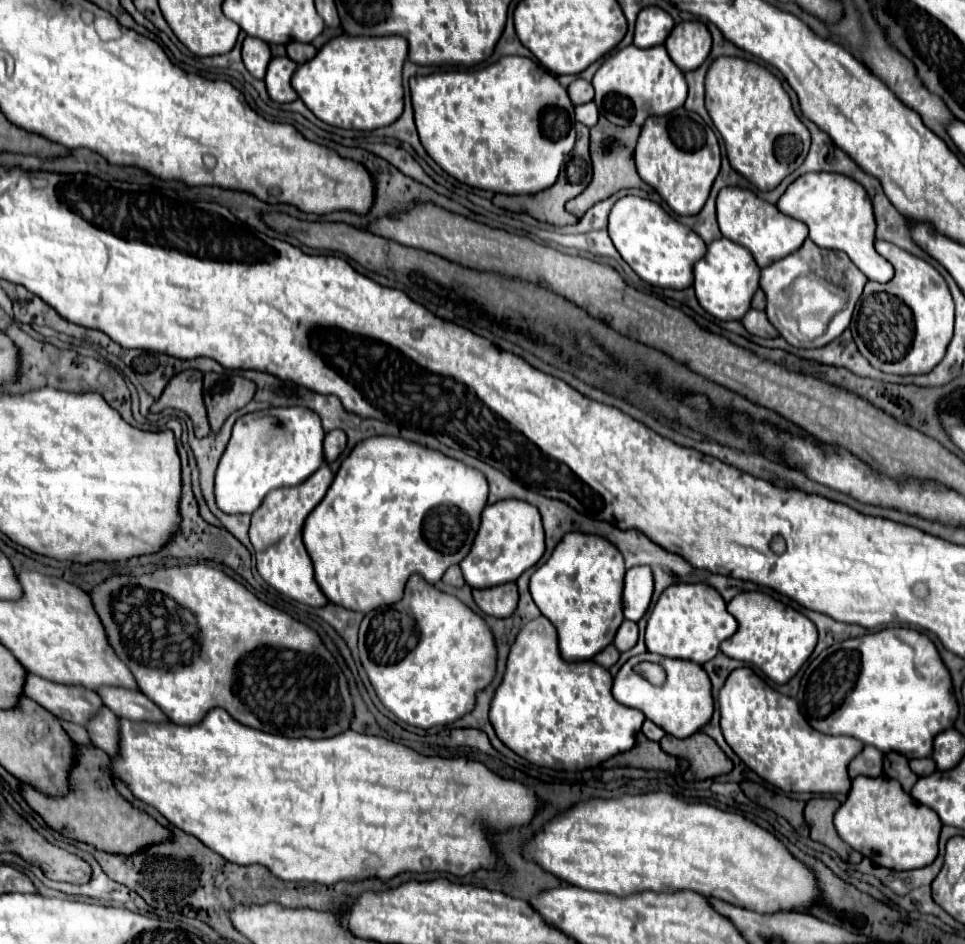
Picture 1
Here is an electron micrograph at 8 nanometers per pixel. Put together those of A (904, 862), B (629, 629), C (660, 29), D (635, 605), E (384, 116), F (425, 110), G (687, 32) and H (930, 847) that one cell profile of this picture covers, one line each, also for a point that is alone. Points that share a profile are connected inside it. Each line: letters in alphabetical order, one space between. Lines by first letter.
A H
B
C
D
E
F
G

